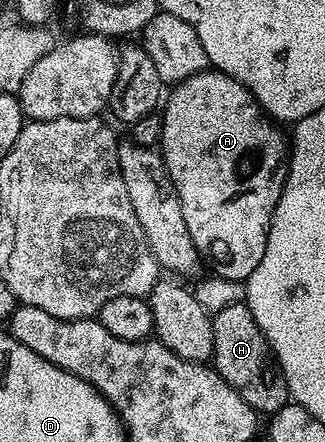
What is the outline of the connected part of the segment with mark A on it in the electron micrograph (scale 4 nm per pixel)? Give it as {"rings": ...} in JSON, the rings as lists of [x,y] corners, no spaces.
{"rings":[[[200,69],[195,75],[185,77],[182,82],[175,84],[171,88],[172,96],[167,96],[166,102],[162,107],[162,129],[158,140],[158,150],[164,158],[164,165],[168,170],[170,181],[178,193],[178,201],[182,205],[182,217],[186,217],[186,229],[190,229],[190,237],[198,249],[201,260],[205,264],[212,266],[211,274],[218,278],[246,281],[254,269],[262,261],[266,253],[268,244],[268,231],[271,228],[272,214],[275,211],[275,205],[280,200],[280,194],[283,191],[284,179],[287,176],[288,161],[290,152],[290,143],[279,126],[273,120],[265,115],[264,110],[260,108],[258,100],[245,89],[238,81],[234,81],[228,75],[215,69]]]}

